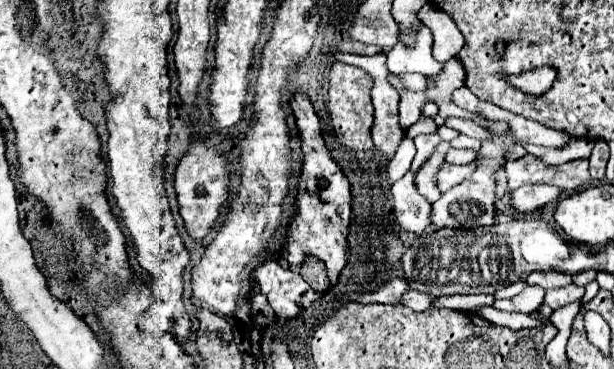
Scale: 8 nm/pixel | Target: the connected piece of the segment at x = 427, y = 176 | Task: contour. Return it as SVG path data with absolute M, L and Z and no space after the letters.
M440 143L436 147L432 157L420 167L420 173L418 173L418 177L416 177L416 185L418 185L420 193L422 193L424 197L428 197L428 201L438 201L440 195L442 195L440 189L438 189L438 183L436 183L436 175L438 175L438 171L440 171L442 165L444 165L444 156L449 148L449 143Z

